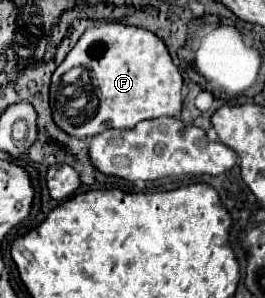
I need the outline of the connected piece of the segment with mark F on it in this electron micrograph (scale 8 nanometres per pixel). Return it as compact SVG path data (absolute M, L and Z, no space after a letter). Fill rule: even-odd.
M104 24L98 28L88 28L78 44L70 50L66 60L56 68L52 76L52 88L50 88L50 106L54 114L54 122L58 128L62 128L66 134L74 138L88 138L104 132L106 128L134 128L142 120L160 118L160 116L172 116L178 118L182 112L182 86L184 78L180 70L174 66L172 56L154 32L138 26L128 24ZM74 68L80 68L78 76L72 84L64 84L62 76Z

